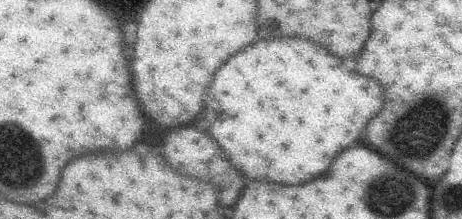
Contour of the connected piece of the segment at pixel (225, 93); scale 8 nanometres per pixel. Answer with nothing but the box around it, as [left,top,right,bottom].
[204,39,384,185]

